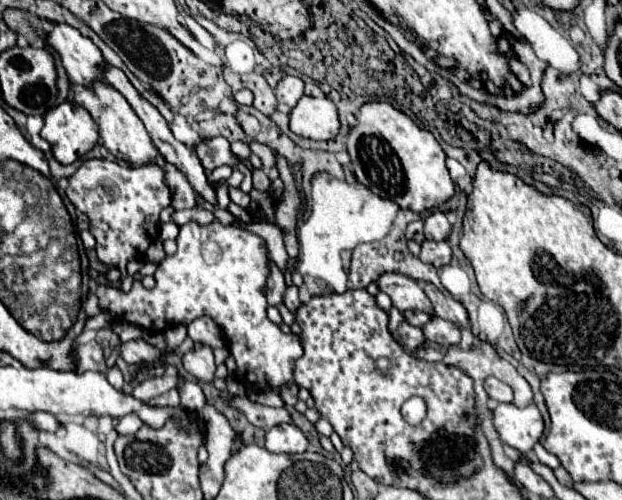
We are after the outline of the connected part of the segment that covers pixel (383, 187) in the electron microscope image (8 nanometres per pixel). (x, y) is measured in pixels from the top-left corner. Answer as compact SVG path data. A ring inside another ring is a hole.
M365 103L359 125L347 135L353 173L359 183L383 199L393 199L401 209L413 213L431 211L455 195L455 185L445 165L445 151L427 129L419 129L391 103Z

